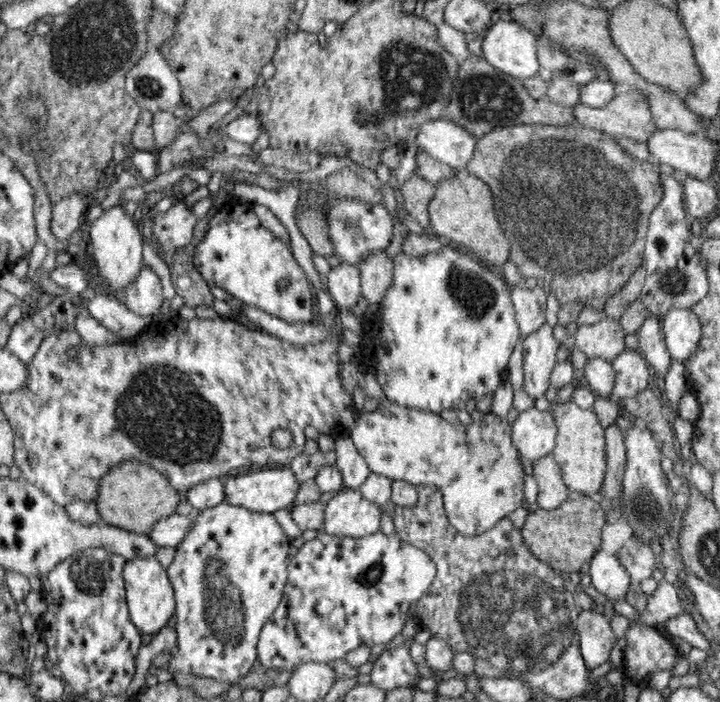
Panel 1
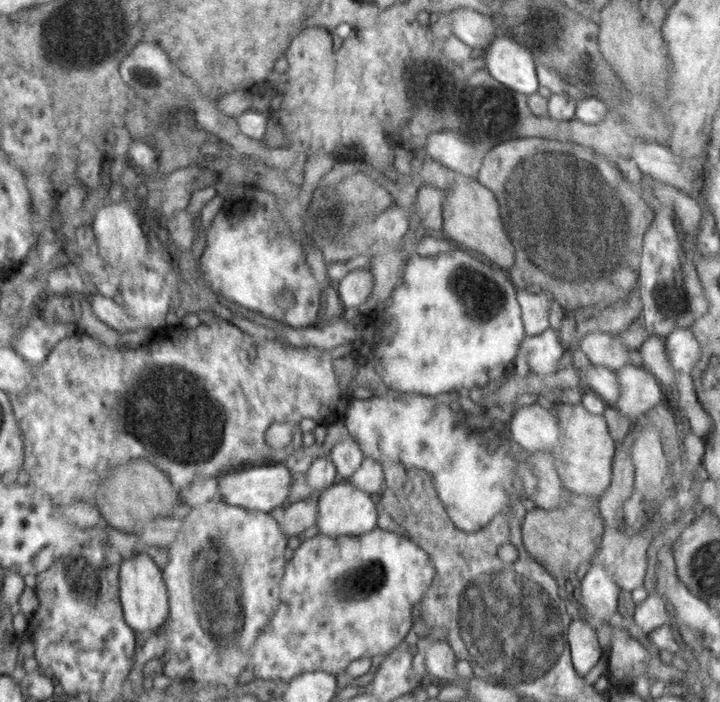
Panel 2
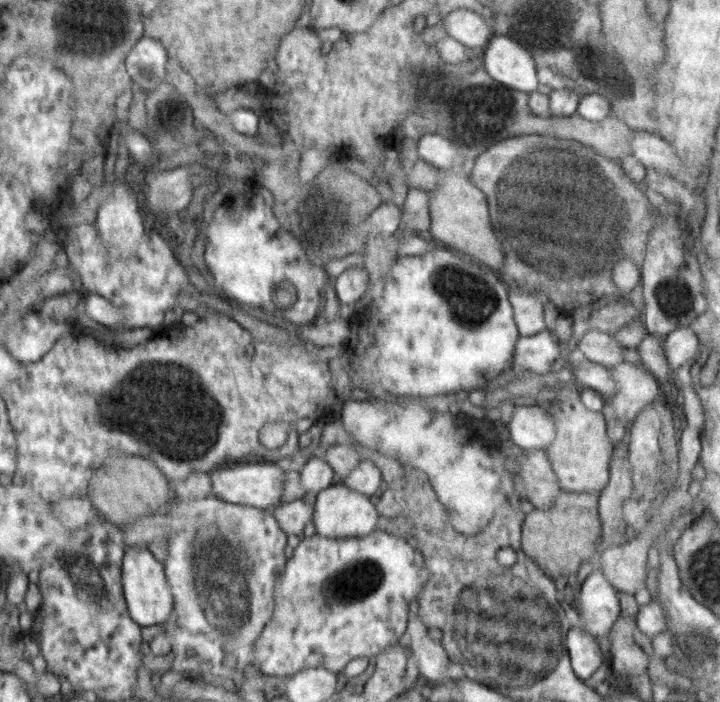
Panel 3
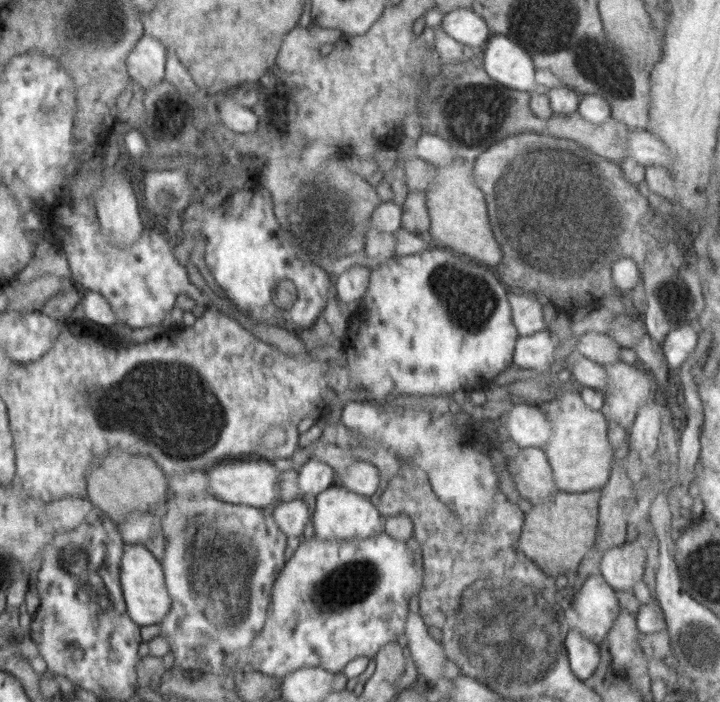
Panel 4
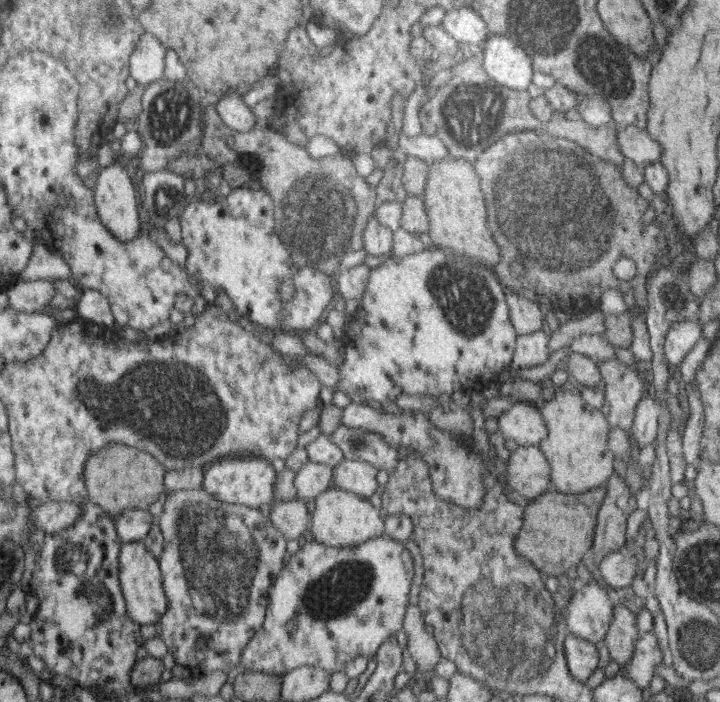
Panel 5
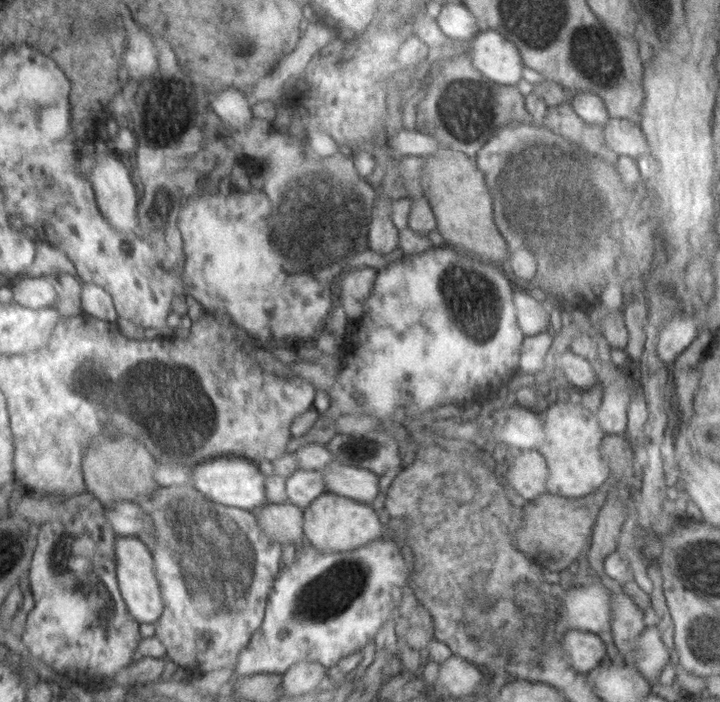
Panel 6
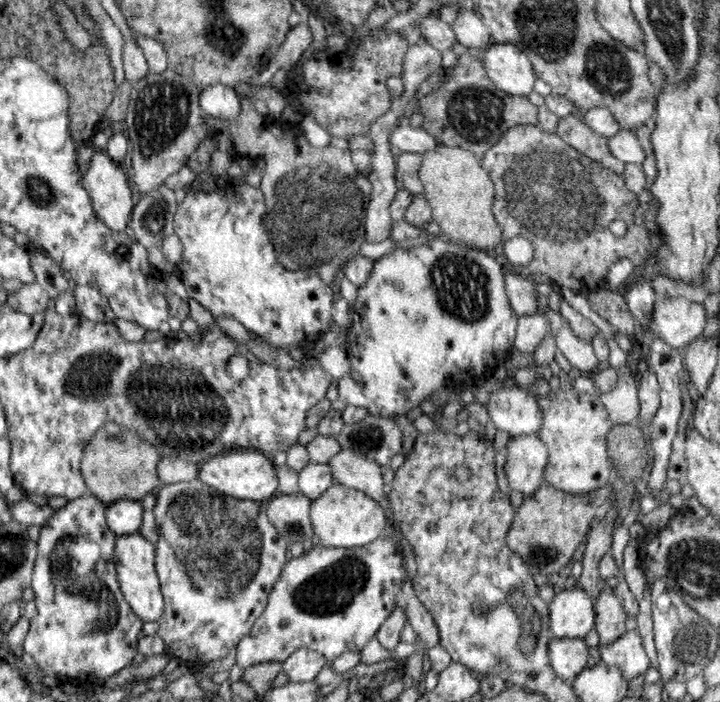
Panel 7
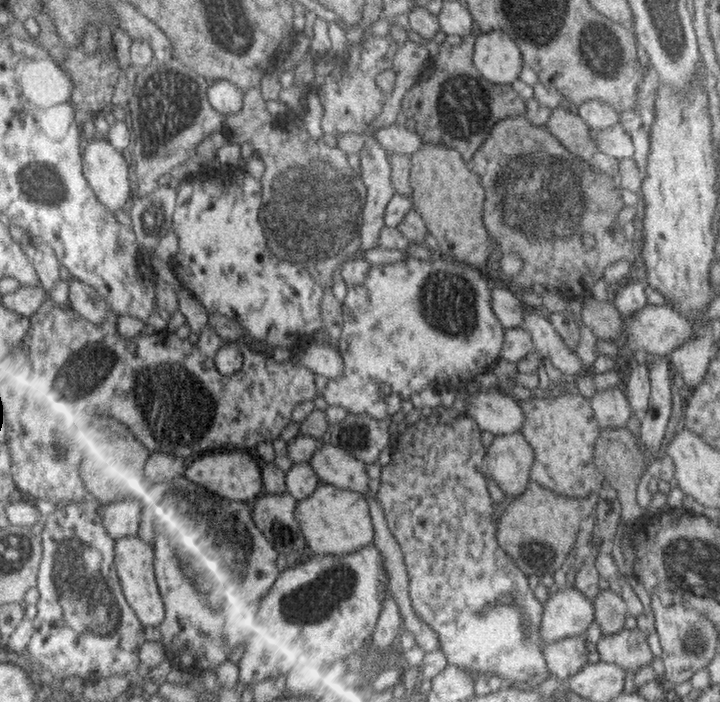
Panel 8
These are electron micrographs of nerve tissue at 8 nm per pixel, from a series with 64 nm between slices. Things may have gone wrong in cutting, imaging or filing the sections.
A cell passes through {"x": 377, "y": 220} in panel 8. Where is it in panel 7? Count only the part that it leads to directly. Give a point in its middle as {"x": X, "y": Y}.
{"x": 423, "y": 60}

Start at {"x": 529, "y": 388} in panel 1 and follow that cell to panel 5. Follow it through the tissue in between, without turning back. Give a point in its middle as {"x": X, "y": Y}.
{"x": 532, "y": 351}

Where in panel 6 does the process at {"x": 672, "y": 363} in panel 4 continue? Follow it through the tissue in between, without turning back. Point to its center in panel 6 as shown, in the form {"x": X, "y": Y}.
{"x": 673, "y": 336}

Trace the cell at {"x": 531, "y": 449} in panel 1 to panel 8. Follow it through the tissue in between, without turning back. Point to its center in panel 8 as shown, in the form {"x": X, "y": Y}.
{"x": 497, "y": 412}

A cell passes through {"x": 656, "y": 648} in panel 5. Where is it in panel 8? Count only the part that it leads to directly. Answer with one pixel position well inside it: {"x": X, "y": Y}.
{"x": 629, "y": 649}

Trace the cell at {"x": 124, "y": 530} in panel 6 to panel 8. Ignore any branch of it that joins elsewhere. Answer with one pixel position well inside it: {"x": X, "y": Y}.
{"x": 122, "y": 518}

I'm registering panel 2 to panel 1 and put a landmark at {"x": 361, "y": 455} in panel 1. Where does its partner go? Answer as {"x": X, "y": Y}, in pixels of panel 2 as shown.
{"x": 355, "y": 442}

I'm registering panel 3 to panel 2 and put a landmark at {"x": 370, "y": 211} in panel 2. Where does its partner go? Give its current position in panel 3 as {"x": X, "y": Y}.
{"x": 362, "y": 210}

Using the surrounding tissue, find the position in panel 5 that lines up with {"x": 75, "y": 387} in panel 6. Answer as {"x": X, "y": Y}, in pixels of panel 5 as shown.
{"x": 72, "y": 393}

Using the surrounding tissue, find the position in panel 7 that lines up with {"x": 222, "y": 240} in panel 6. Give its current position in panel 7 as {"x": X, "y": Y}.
{"x": 222, "y": 242}

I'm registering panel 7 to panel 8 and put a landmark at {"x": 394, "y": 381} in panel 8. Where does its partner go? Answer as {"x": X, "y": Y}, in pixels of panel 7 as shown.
{"x": 406, "y": 379}

